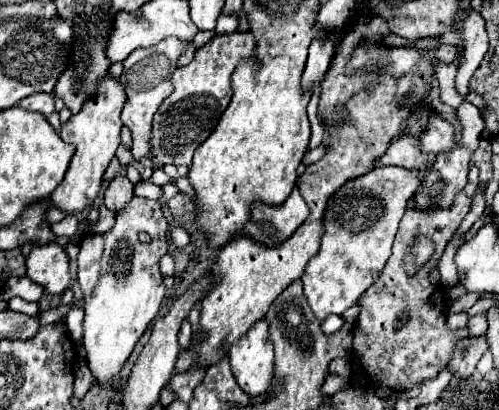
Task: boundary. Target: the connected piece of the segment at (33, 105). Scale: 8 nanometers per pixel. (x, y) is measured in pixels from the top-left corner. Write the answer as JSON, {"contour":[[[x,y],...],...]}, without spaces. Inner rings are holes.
{"contour":[[[31,94],[19,102],[21,108],[31,112],[41,112],[45,118],[49,118],[55,112],[53,106],[53,94]]]}

